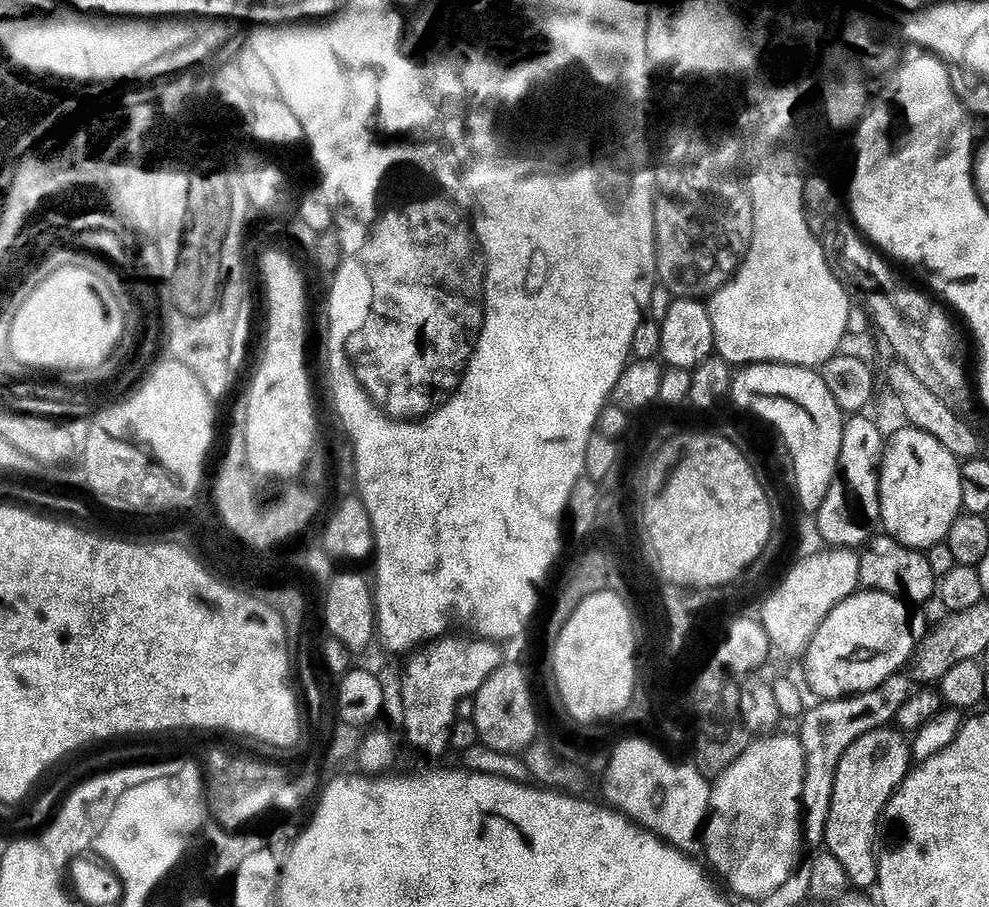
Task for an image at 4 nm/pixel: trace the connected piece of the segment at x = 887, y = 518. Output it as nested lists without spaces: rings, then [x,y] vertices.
[[[903,426],[895,433],[894,431],[888,438],[888,449],[884,454],[883,464],[883,476],[881,478],[881,512],[884,515],[883,527],[886,529],[887,535],[894,537],[898,542],[902,542],[906,546],[911,548],[918,548],[921,550],[927,550],[934,547],[936,544],[942,544],[947,541],[948,531],[950,526],[956,520],[956,517],[960,515],[964,504],[964,483],[966,483],[965,477],[961,475],[961,465],[950,450],[942,446],[942,444],[931,437],[930,434],[924,433],[920,429],[916,429],[911,426]]]

